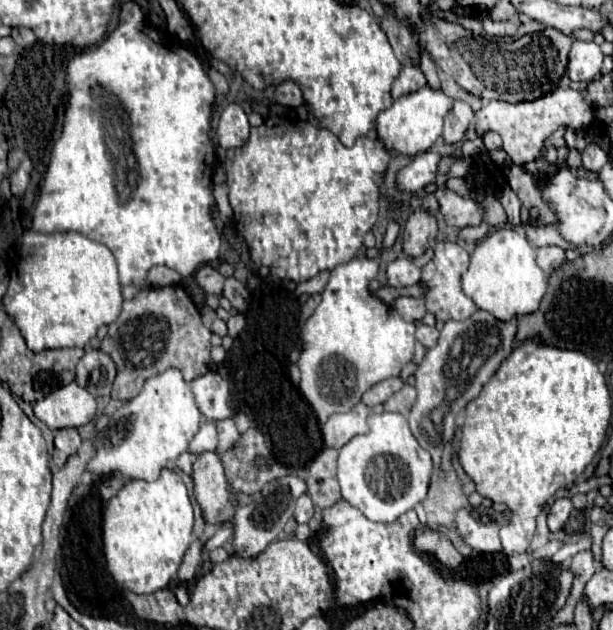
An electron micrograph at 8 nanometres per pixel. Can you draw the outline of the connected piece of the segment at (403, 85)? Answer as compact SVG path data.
M405 65L399 73L399 77L395 79L393 83L393 89L391 89L391 95L397 99L401 95L409 95L417 89L421 89L423 85L427 85L427 79L423 75L423 71L419 67L413 67L413 65Z

